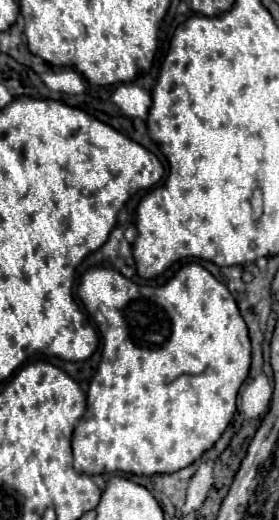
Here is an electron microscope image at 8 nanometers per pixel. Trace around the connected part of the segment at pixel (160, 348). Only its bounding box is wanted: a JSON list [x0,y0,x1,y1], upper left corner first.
[72,262,250,476]

